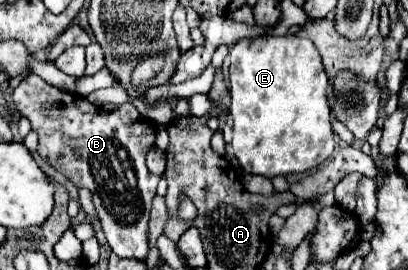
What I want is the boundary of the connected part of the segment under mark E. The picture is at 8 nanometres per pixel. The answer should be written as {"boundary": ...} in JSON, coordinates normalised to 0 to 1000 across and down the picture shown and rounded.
{"boundary":[[[640,130],[625,144],[586,144],[561,181],[566,241],[566,433],[571,433],[571,559],[605,641],[669,656],[703,641],[738,641],[792,604],[821,544],[811,478],[811,404],[797,359],[801,278],[792,263],[787,204],[762,144],[728,130]]]}

